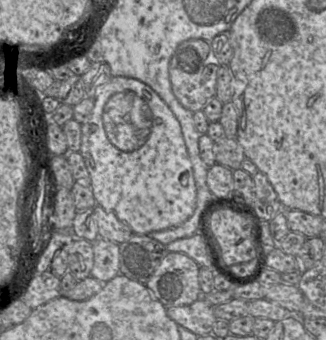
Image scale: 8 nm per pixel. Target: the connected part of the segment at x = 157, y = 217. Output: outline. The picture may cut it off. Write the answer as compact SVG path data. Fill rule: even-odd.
M112 77L97 92L89 119L82 124L80 153L91 176L97 204L125 222L135 234L179 226L190 218L197 205L192 163L181 126L161 97L145 83L129 77Z

